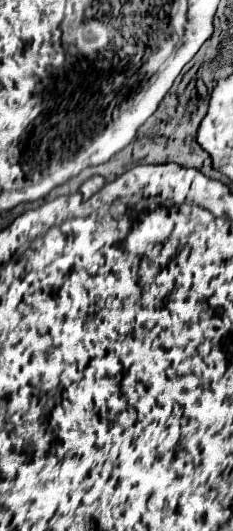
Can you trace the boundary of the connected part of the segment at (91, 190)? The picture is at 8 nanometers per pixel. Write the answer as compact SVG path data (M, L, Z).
M90 177L82 187L80 187L80 191L82 191L82 197L84 199L90 199L96 191L100 191L104 187L104 179L102 177Z

